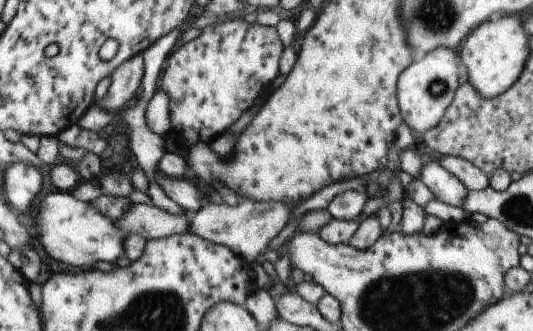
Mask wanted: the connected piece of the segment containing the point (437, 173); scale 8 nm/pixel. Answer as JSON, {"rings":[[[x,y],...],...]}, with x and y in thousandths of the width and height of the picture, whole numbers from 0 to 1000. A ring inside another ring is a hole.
{"rings":[[[805,453],[795,456],[805,465],[807,483],[792,514],[790,550],[803,565],[820,607],[867,628],[865,610],[878,571],[822,495],[820,468]]]}

